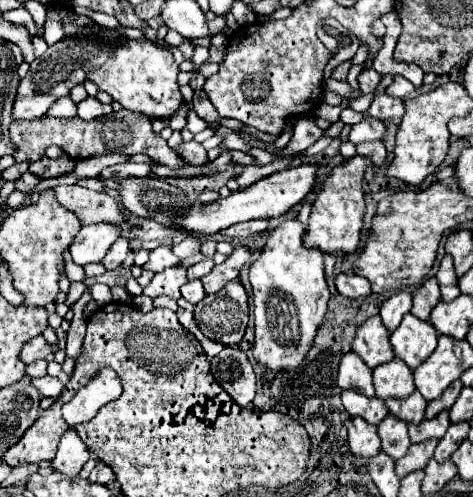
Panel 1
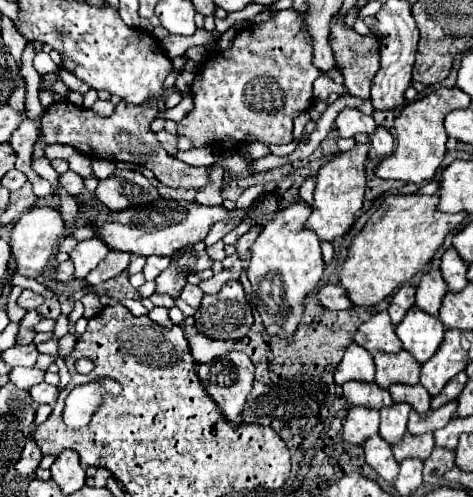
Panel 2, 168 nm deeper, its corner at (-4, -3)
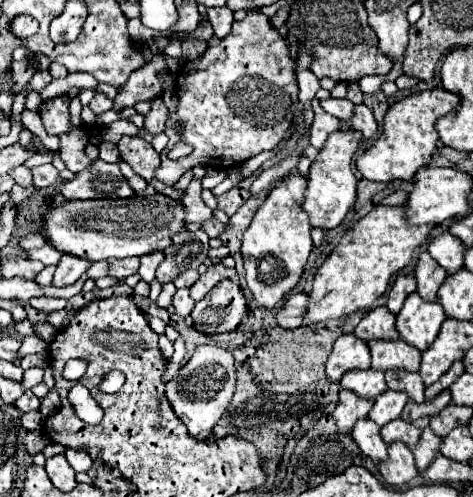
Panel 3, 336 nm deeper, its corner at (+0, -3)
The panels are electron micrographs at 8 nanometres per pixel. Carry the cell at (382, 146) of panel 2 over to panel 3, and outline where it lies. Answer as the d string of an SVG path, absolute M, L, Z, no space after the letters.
M364 104L356 106L356 116L352 118L350 128L352 130L360 130L366 140L372 140L372 138L378 136L378 124L376 124L372 112Z

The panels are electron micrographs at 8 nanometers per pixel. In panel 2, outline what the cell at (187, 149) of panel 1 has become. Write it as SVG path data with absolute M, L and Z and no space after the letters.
M164 128L164 130L156 132L156 138L160 140L160 144L164 146L164 150L166 150L170 156L176 156L176 136L174 136L174 134L166 132L166 128Z

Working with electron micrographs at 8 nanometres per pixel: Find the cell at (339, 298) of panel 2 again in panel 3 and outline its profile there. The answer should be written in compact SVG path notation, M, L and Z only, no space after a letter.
M304 292L288 296L288 300L278 308L278 314L276 314L278 324L284 326L284 328L302 326L304 318L308 314L308 300L310 300L310 296L304 294Z

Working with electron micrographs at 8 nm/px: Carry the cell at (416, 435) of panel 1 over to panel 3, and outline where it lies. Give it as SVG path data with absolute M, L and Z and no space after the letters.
M444 390L440 392L434 400L426 400L422 404L416 404L416 402L408 402L404 406L404 412L402 412L402 420L410 426L416 426L416 428L428 428L428 422L432 416L436 416L440 410L444 410L448 404L452 402L450 398L450 390Z

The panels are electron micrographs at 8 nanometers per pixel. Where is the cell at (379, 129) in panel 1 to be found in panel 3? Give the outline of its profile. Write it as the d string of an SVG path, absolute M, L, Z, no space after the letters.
M328 98L328 100L322 100L322 102L320 102L320 106L322 106L328 114L336 116L336 118L338 118L338 120L342 120L342 122L352 120L352 116L354 116L354 102L346 100L346 98L342 98L342 100Z

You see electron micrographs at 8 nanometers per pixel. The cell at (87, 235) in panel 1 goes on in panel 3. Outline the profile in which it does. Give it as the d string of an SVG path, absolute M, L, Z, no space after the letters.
M64 254L56 266L56 272L54 272L54 280L52 284L54 286L70 286L74 284L88 268L90 268L90 260L86 258L78 258L78 256L72 256L72 254Z

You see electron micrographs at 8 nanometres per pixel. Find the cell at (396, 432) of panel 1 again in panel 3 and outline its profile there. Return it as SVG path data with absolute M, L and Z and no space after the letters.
M386 390L384 394L380 394L380 398L374 400L372 414L368 414L368 418L378 426L386 426L388 422L396 420L402 414L406 402L408 402L408 394Z

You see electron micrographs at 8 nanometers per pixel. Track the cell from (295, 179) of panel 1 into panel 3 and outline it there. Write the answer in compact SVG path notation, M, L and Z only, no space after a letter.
M164 194L134 196L134 198L102 198L102 200L76 200L64 202L56 210L44 214L46 224L42 234L54 248L64 254L76 254L92 262L106 258L144 256L156 250L166 250L172 242L172 234L186 232L186 208L180 200Z

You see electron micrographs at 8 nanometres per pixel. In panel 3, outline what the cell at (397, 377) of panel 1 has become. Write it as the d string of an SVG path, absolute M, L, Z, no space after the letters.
M402 338L396 342L370 342L372 368L386 370L408 370L416 372L420 368L420 352L414 346L408 346Z

